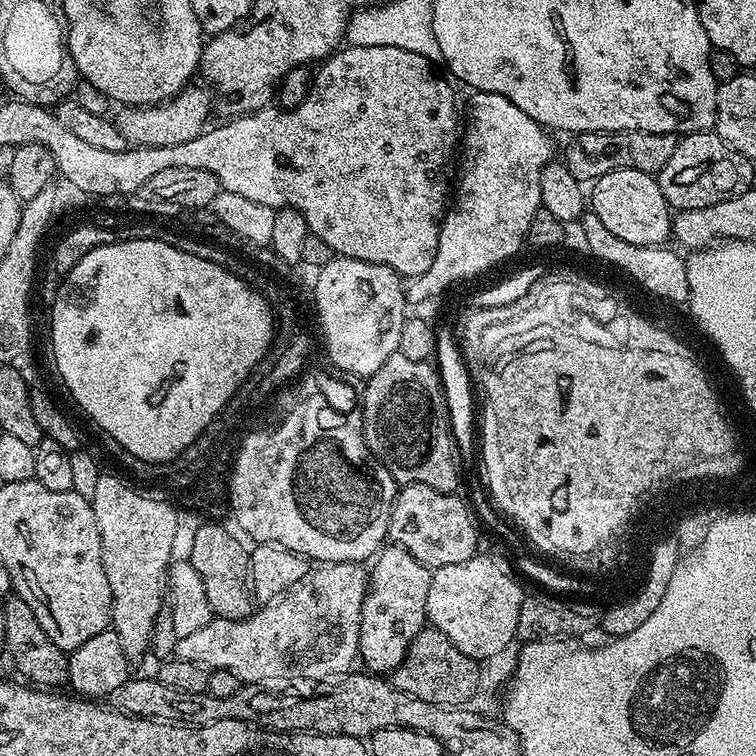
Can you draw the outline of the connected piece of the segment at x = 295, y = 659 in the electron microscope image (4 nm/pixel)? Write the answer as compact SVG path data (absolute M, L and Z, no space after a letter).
M342 562L341 564L321 563L313 567L306 573L300 581L294 586L290 586L286 591L274 597L274 599L261 603L253 611L252 615L241 620L222 620L213 618L209 624L202 626L202 630L197 630L195 634L186 634L179 637L176 642L175 659L180 662L191 662L199 664L201 668L209 670L217 668L218 670L230 670L232 674L238 677L244 684L254 684L257 686L276 686L279 680L288 680L284 682L303 682L305 680L332 680L341 674L347 673L353 667L352 663L357 663L360 650L360 623L362 622L362 602L368 593L369 569L363 563L351 564Z

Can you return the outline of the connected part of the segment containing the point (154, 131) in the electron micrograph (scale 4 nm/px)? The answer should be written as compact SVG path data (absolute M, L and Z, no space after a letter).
M189 86L172 99L165 100L163 104L121 107L120 117L115 117L114 123L132 146L149 148L150 146L174 146L178 142L190 142L190 138L203 135L210 124L208 115L212 112L214 96L207 87L204 88Z

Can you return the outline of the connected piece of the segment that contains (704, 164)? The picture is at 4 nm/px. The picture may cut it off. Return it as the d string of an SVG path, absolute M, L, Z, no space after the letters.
M714 130L689 132L681 135L674 146L674 154L658 174L660 189L668 207L673 210L694 210L714 206L734 198L753 187L753 161L734 150Z

